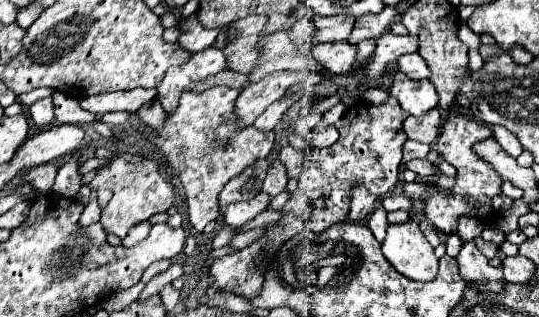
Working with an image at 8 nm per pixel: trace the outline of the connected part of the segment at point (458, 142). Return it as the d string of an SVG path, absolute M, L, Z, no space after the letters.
M452 115L452 119L446 119L446 123L442 127L436 147L442 153L442 157L458 169L456 185L448 191L432 191L430 197L426 199L424 215L444 235L454 235L458 231L460 217L468 217L468 219L476 219L478 223L486 223L486 221L490 221L490 215L496 213L492 207L492 201L502 193L502 177L494 171L494 167L488 161L480 159L480 155L476 155L476 151L474 151L474 145L480 141L486 141L490 137L490 133L492 131L486 123L468 119L468 117L460 117L460 115Z

